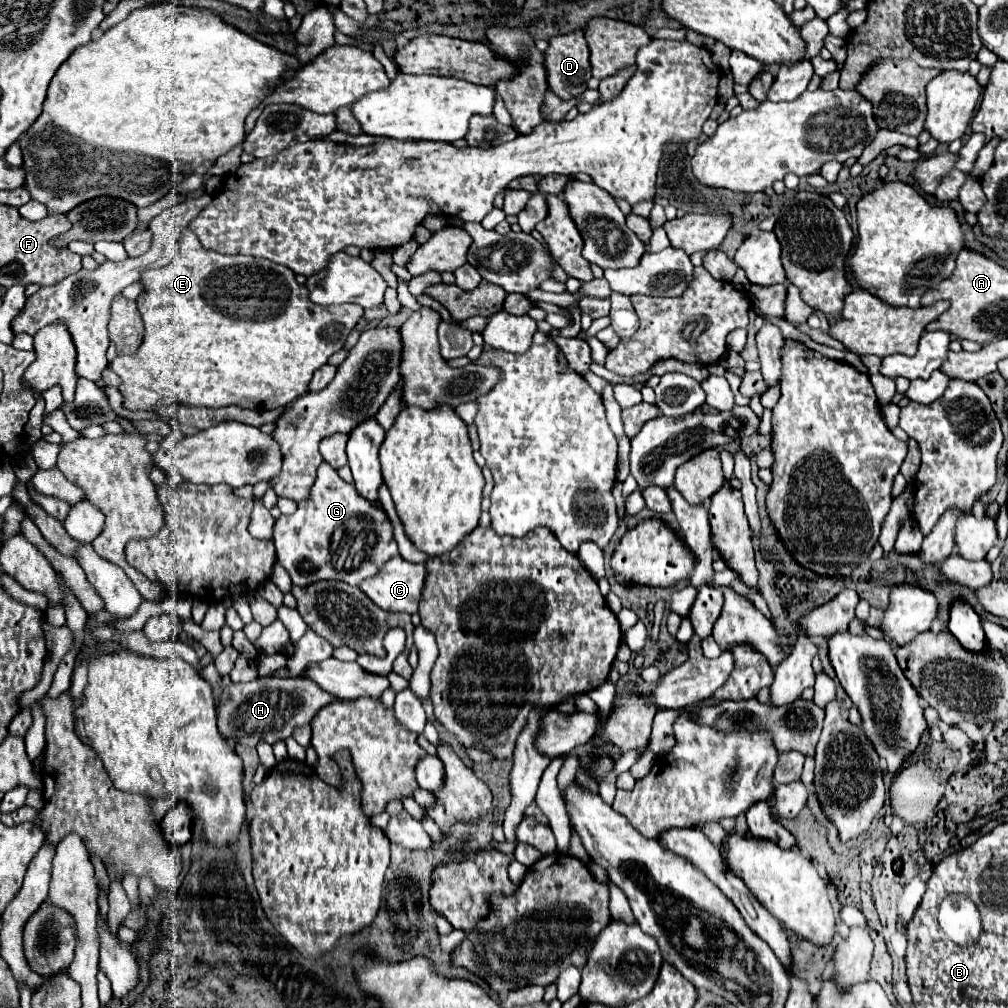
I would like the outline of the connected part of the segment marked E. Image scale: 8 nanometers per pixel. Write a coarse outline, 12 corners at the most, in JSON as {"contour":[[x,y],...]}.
{"contour":[[204,250],[146,270],[126,410],[274,410],[362,306]]}

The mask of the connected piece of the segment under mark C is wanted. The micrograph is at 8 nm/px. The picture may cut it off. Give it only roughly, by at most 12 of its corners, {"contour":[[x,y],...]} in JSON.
{"contour":[[386,562],[360,590],[382,610],[418,612],[426,566]]}

